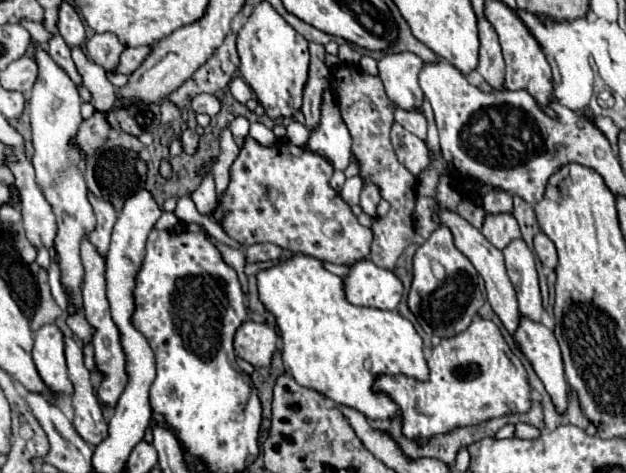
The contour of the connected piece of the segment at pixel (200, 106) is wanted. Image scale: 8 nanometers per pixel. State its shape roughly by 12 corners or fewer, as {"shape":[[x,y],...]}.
{"shape":[[198,94],[190,108],[196,114],[216,116],[220,102],[212,94]]}

